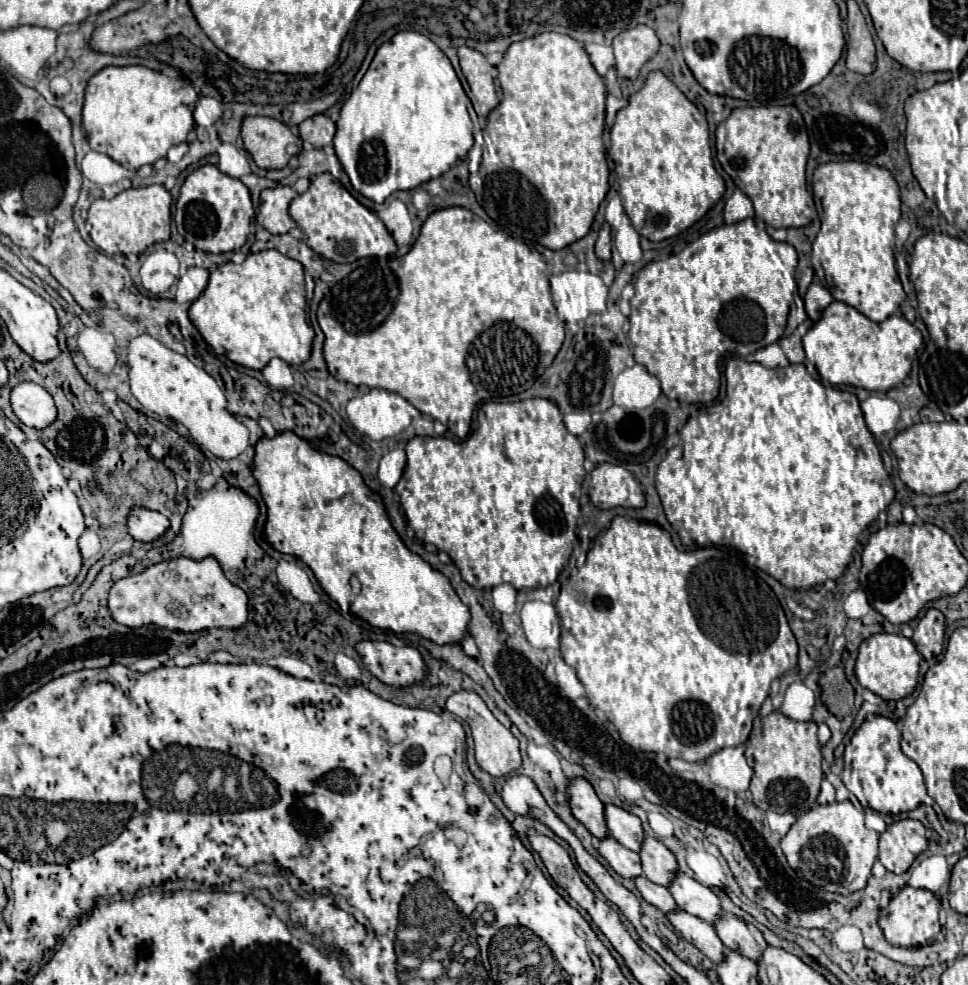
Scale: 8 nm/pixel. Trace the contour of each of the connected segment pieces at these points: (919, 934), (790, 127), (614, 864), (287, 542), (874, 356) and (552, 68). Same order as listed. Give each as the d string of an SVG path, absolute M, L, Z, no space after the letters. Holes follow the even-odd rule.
M906 885L884 909L884 913L878 919L878 925L882 927L888 943L892 943L896 947L912 947L912 945L922 945L940 933L938 913L940 913L940 901L934 893Z
M744 107L734 109L726 121L722 121L716 129L716 157L722 169L734 179L740 191L746 193L756 209L756 217L762 219L770 227L806 227L816 219L814 199L806 189L806 159L810 153L808 133L804 127L804 119L796 107Z
M604 837L600 839L600 845L596 847L596 851L608 861L608 865L622 877L626 879L634 879L638 875L642 875L642 867L638 863L638 855L626 847L622 847L616 839L612 837Z
M284 431L274 439L264 437L258 441L254 477L268 507L266 539L276 551L302 559L314 571L320 587L338 603L341 612L356 615L372 627L390 629L394 633L416 633L438 645L460 643L468 635L470 611L460 601L450 581L442 573L436 573L422 557L406 549L388 521L380 495L372 495L360 473L346 461L316 451L306 439L300 439L292 431ZM352 575L356 575L362 585L358 595L350 589Z
M834 301L804 337L806 359L816 365L822 381L878 393L886 393L904 381L920 345L922 333L904 317L892 315L882 323L874 323L854 307L840 301Z
M540 33L512 43L496 69L495 82L502 87L504 99L500 109L496 107L488 115L480 175L470 175L470 189L504 233L514 239L536 241L548 249L564 249L590 231L598 205L608 193L610 171L602 143L604 79L594 71L584 45L562 33Z

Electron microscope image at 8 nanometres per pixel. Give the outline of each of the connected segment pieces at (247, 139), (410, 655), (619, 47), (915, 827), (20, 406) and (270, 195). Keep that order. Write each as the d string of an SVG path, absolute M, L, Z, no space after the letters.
M246 117L240 135L244 135L244 149L260 169L286 167L290 161L286 147L290 143L302 143L284 123L272 117Z
M360 641L356 651L368 671L386 685L404 687L426 675L426 663L414 647L396 647L384 641Z
M636 25L634 29L622 31L614 43L616 71L622 79L636 79L642 65L650 61L660 47L660 39L648 25Z
M902 819L880 835L880 863L892 873L904 873L912 861L928 849L926 829L920 821Z
M22 381L14 385L10 391L10 403L14 415L26 427L34 427L34 429L48 427L58 415L52 395L38 383Z
M278 185L276 189L264 189L260 193L260 207L258 207L258 223L266 227L272 235L288 233L296 223L288 215L288 205L298 193L292 187Z

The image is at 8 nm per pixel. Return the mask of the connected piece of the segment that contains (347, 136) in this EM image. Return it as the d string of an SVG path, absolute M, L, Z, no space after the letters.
M398 31L378 47L364 79L348 96L336 121L334 149L352 187L362 197L382 203L392 193L416 189L444 175L454 163L464 161L474 145L473 123L467 109L469 101L448 57L428 37L416 31Z

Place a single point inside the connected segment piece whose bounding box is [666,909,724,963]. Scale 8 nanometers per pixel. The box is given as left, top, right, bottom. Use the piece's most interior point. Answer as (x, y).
(703, 935)

